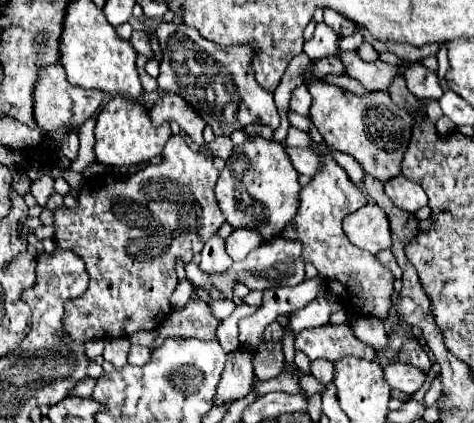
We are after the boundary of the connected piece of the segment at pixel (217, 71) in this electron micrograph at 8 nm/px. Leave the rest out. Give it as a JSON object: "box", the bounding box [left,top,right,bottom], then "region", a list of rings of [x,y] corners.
{"box":[155,24,279,136],"region":[[[159,24],[155,30],[157,42],[163,52],[159,88],[185,98],[197,114],[213,128],[215,136],[229,136],[247,124],[255,124],[257,118],[269,128],[279,126],[279,114],[273,102],[273,94],[259,88],[255,72],[251,72],[253,50],[247,44],[241,46],[219,46],[205,40],[195,28],[187,24]]]}

